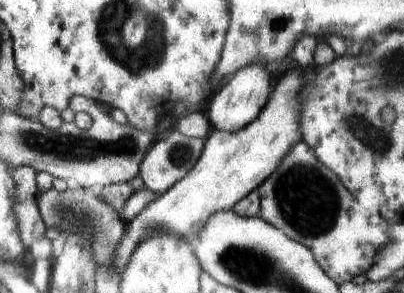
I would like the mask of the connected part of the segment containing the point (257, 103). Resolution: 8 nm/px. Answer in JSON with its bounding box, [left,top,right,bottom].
[208,64,272,134]

